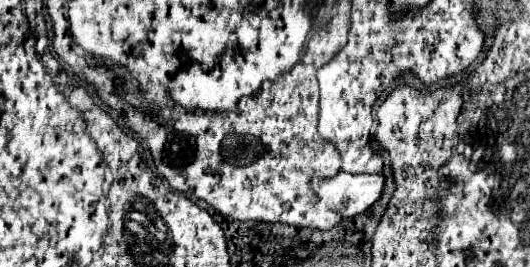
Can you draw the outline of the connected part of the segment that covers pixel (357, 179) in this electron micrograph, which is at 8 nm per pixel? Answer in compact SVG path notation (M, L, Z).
M337 173L331 179L313 179L313 189L325 205L341 215L359 215L369 209L383 195L385 177L381 173Z

